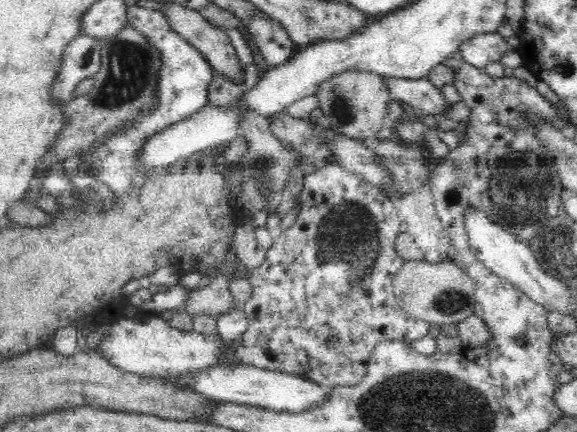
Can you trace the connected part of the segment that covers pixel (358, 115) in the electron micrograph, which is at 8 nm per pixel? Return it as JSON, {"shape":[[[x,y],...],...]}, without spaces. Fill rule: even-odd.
{"shape":[[[347,70],[330,77],[319,85],[316,96],[322,109],[323,126],[357,140],[375,137],[381,131],[389,103],[393,100],[384,76],[361,70]]]}

